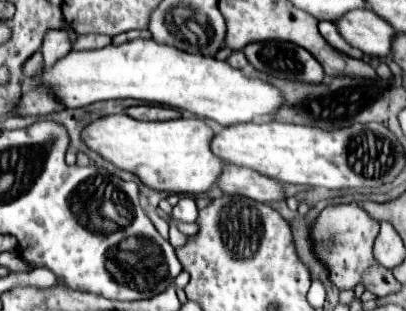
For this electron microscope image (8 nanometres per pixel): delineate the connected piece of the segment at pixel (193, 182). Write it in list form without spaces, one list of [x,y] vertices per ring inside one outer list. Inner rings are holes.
[[[125,113],[107,115],[91,121],[81,131],[81,141],[95,153],[99,153],[105,161],[113,163],[117,169],[127,171],[141,179],[143,185],[155,191],[167,191],[177,195],[197,195],[211,189],[215,177],[219,177],[219,169],[223,169],[225,161],[219,161],[209,149],[213,137],[213,129],[203,119],[173,119],[173,121],[137,121]]]

